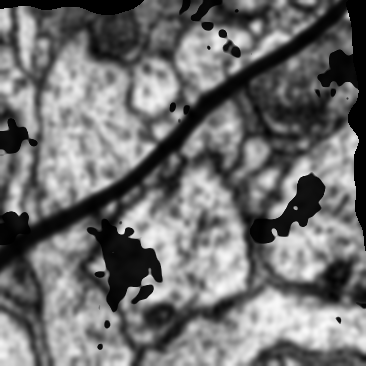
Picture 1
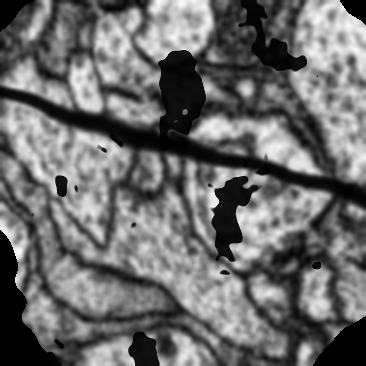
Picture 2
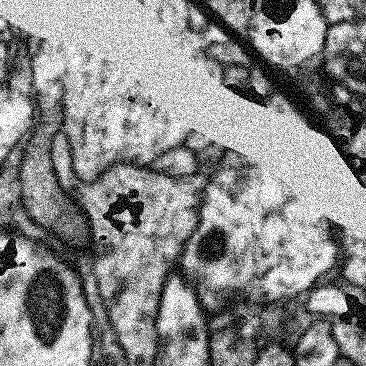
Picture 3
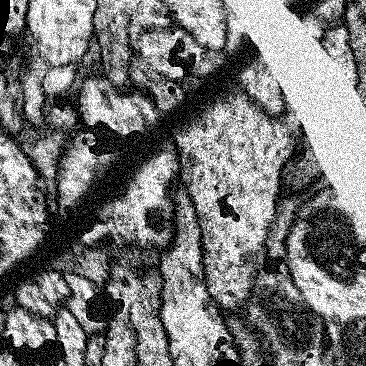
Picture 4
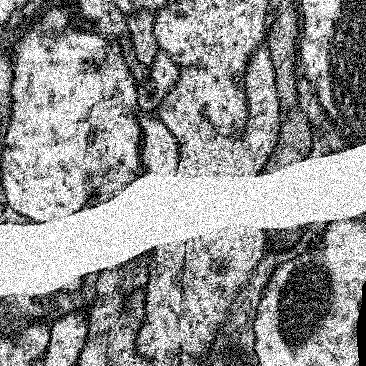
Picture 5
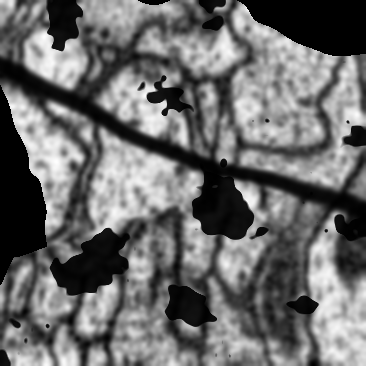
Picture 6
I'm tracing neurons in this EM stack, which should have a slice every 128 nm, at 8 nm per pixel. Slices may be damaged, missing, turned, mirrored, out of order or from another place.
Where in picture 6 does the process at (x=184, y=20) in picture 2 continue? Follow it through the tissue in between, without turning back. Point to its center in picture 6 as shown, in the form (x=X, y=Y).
(x=53, y=62)

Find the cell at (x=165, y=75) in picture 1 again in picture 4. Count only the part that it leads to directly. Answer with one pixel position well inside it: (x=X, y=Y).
(x=194, y=4)

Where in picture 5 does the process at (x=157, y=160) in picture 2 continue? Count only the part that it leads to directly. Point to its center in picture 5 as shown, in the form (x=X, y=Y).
(x=165, y=73)

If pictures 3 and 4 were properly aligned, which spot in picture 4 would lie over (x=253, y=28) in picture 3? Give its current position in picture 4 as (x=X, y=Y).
(x=102, y=18)

